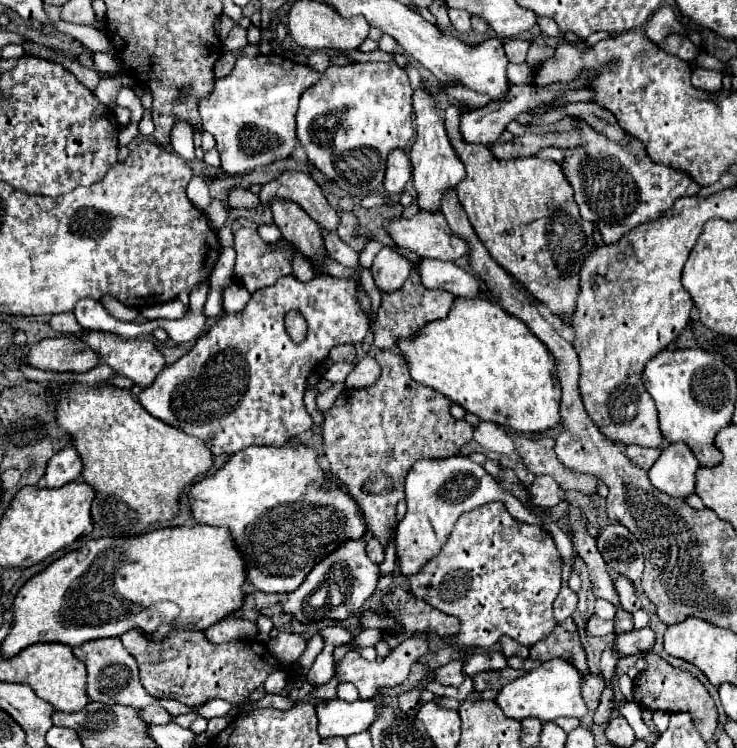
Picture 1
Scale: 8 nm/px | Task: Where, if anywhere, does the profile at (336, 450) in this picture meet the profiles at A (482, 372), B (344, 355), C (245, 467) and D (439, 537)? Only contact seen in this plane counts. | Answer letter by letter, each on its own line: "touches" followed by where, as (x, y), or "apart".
A: touches (421, 383)
B: apart
C: touches (352, 496)
D: touches (423, 459)

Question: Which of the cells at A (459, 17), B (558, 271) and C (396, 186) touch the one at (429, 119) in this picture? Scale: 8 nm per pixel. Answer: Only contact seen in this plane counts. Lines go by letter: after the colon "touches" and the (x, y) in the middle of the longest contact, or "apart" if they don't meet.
A: apart
B: touches (453, 150)
C: touches (410, 163)

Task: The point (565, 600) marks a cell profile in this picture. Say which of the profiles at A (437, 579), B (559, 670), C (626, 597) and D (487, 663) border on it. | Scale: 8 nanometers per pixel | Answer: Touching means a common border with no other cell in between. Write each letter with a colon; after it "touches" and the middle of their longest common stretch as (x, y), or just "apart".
A: touches (552, 607)
B: apart
C: apart
D: apart

